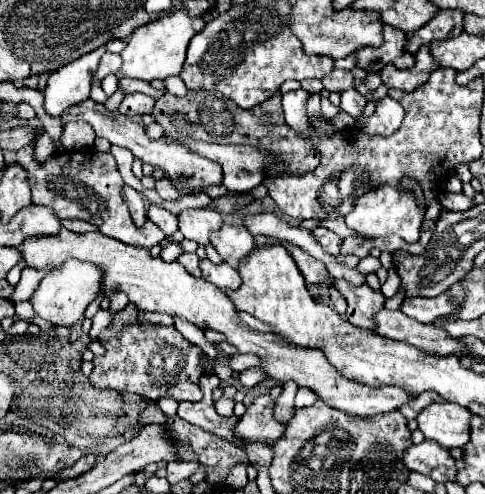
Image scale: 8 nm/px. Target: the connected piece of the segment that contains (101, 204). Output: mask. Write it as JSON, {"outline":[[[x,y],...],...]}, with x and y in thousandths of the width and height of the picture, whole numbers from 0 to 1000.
{"outline":[[[190,300],[177,308],[115,312],[99,320],[95,332],[82,336],[82,344],[87,344],[82,360],[78,352],[58,360],[66,381],[66,409],[115,425],[115,437],[124,445],[132,441],[177,445],[186,453],[198,453],[210,474],[239,482],[256,494],[293,502],[313,502],[318,494],[330,494],[338,486],[338,470],[322,453],[297,453],[293,462],[280,462],[272,453],[264,413],[252,401],[256,364],[227,308],[206,308]]]}

